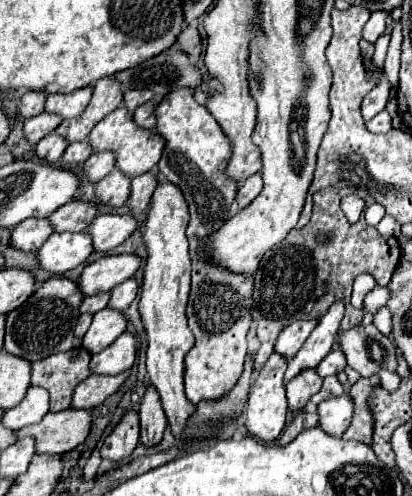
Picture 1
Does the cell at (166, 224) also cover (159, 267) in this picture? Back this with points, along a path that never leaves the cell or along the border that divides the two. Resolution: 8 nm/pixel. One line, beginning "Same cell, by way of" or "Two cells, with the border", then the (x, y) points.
Same cell, by way of (173, 259)

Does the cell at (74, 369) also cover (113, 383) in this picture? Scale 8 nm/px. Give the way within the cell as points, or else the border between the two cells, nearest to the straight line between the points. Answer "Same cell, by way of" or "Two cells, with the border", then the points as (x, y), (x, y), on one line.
Two cells, with the border (70, 407), (71, 397), (73, 396), (76, 386), (80, 384), (80, 382), (86, 380), (86, 378), (88, 378), (88, 376), (91, 375)

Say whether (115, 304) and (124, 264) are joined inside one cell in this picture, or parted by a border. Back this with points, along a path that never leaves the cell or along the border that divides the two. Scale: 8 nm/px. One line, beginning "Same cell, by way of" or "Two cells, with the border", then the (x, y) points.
Two cells, with the border (109, 293), (116, 286), (122, 284), (122, 282), (125, 282), (126, 280), (133, 278)

